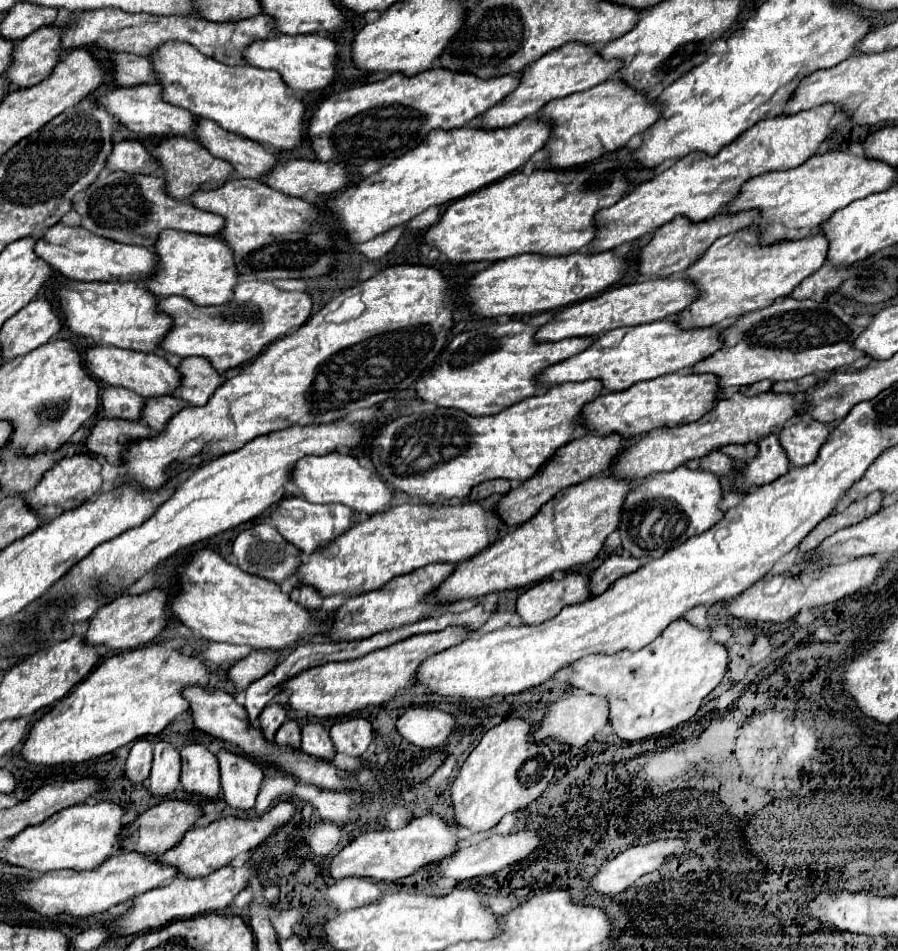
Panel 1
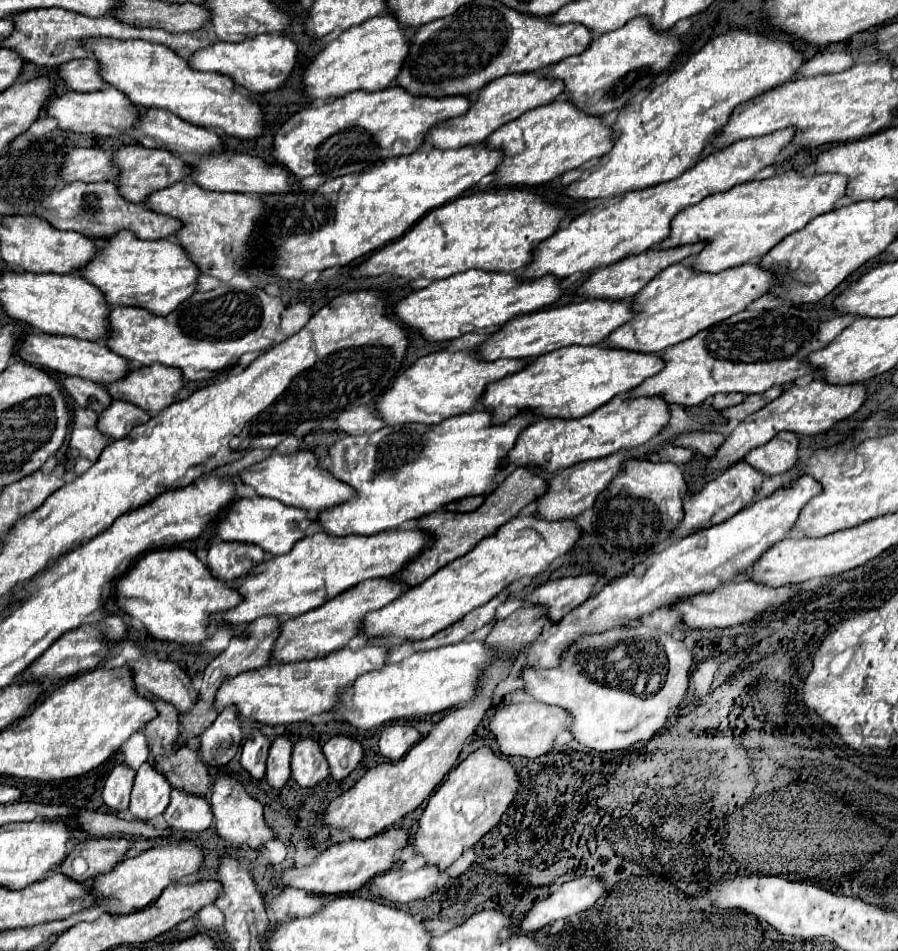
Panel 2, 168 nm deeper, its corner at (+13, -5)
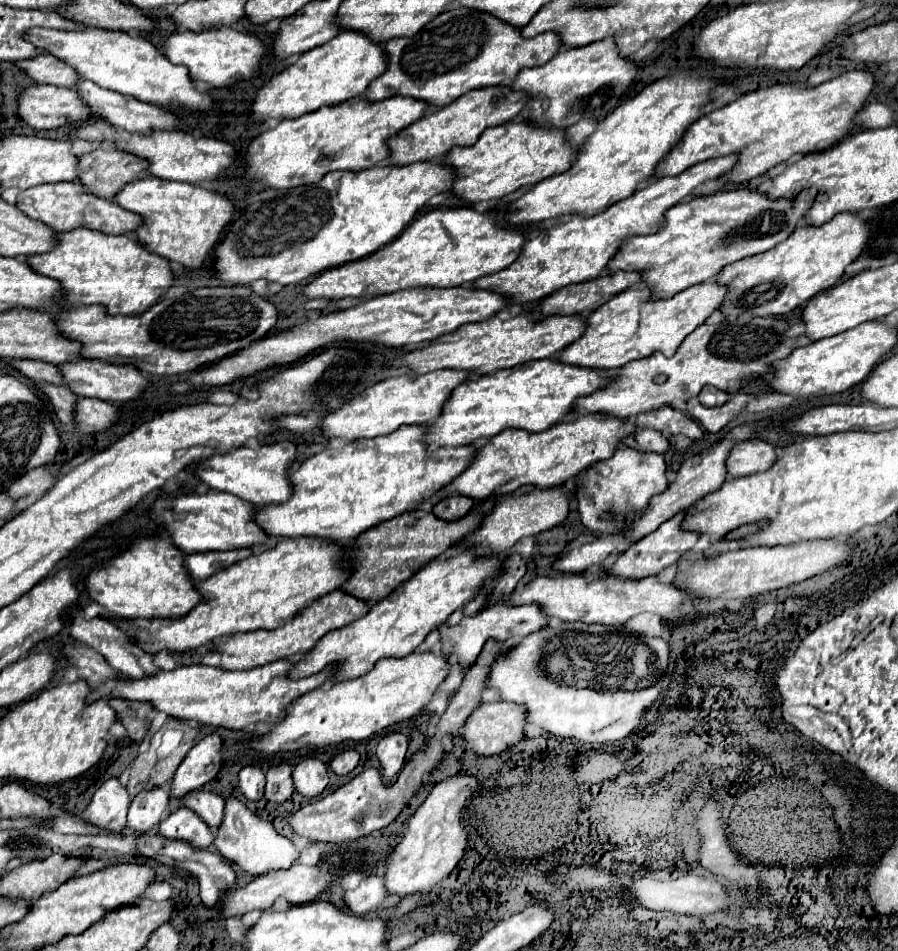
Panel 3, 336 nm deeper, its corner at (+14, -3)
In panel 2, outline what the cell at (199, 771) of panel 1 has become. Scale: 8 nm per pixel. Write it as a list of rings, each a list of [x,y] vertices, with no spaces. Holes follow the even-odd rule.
[[[171,788],[171,802],[163,818],[169,828],[179,832],[203,832],[213,824],[209,800],[177,788]]]

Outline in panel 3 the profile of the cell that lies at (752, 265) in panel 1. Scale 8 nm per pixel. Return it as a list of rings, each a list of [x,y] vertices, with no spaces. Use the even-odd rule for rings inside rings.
[[[706,282],[698,286],[690,286],[688,290],[678,292],[668,300],[648,300],[650,292],[644,284],[636,284],[626,292],[620,292],[612,300],[604,304],[604,308],[596,308],[586,316],[584,334],[566,346],[556,360],[572,366],[594,368],[594,370],[616,370],[632,360],[642,360],[652,356],[654,352],[662,352],[672,356],[684,336],[704,324],[704,320],[720,306],[724,300],[724,288],[716,282]]]

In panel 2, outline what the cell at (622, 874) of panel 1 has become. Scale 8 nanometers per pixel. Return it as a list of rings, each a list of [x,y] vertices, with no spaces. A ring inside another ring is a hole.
[[[579,876],[561,884],[547,900],[539,902],[529,910],[521,928],[523,932],[535,932],[557,920],[567,920],[573,914],[579,914],[593,906],[601,896],[605,896],[607,886],[601,878]]]

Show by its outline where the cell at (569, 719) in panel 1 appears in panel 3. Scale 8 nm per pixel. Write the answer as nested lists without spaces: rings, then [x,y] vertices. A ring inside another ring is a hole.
[[[480,704],[464,722],[462,738],[476,754],[492,756],[522,740],[524,724],[524,708],[516,708],[516,704]]]

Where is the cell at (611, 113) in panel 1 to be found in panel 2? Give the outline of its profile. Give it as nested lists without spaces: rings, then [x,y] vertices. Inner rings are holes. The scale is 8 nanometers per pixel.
[[[559,98],[547,106],[525,112],[513,122],[507,122],[501,130],[495,130],[487,138],[487,144],[491,148],[505,150],[505,158],[497,168],[497,186],[537,186],[579,168],[591,158],[607,154],[615,140],[617,132],[613,132],[603,118],[589,116],[573,106],[573,102]]]

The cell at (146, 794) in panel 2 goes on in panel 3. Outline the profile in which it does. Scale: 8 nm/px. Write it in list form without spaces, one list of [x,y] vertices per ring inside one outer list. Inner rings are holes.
[[[156,788],[156,792],[140,792],[128,808],[128,828],[134,834],[148,834],[156,828],[168,808],[168,792]]]

